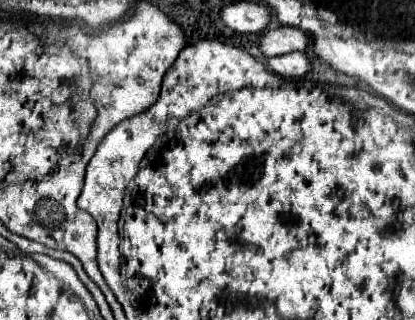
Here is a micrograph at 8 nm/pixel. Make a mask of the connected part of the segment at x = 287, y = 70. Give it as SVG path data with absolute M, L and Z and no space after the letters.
M289 52L281 56L273 56L267 60L271 72L283 78L301 78L309 70L309 58L305 52Z

